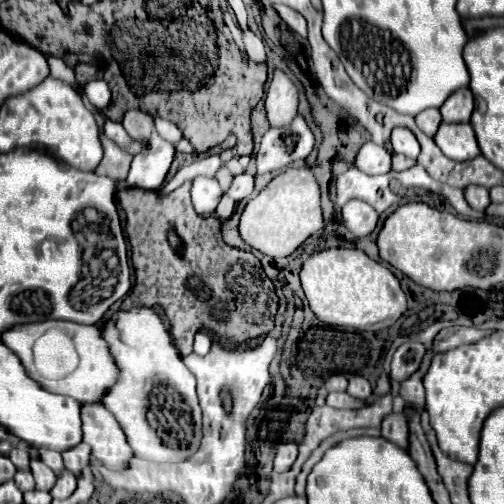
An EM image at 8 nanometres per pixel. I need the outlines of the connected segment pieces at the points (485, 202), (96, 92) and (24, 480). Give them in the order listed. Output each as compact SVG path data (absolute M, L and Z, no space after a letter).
M468 187L464 191L464 195L466 195L466 201L480 213L484 213L486 207L492 203L490 195L488 195L488 189L482 189L482 187Z
M94 79L94 81L86 83L84 93L96 109L104 109L110 103L110 89L108 89L108 83L102 79Z
M18 471L18 473L14 475L14 483L16 483L22 491L34 489L34 477L32 477L30 471Z

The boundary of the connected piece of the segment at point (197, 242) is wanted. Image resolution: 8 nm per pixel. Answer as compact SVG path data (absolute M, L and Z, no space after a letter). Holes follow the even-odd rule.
M140 189L118 193L120 207L126 213L126 233L136 273L136 283L120 309L160 305L170 321L180 355L192 353L194 335L200 329L208 329L232 343L246 343L270 333L280 299L258 257L252 251L226 245L220 233L220 219L216 215L196 215L188 191L176 189L170 195L158 199L158 193ZM170 227L176 227L180 237L178 249L166 239Z

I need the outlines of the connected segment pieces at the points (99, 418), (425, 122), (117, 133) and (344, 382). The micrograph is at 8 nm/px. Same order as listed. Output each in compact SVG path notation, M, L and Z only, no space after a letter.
M104 405L82 407L82 431L84 443L92 447L92 457L104 467L112 471L126 471L130 467L130 459L134 457L132 447L120 423Z
M428 109L428 111L422 111L420 115L416 115L416 123L428 137L434 137L442 123L442 115L438 109Z
M106 119L106 123L104 123L104 135L110 137L110 139L118 139L118 143L120 143L122 147L126 147L132 155L136 155L136 153L142 149L140 143L136 143L136 141L132 141L132 139L128 137L128 133L124 131L124 127L122 127L120 123L114 123L114 121L110 121L110 119Z
M340 373L330 375L328 381L326 381L328 393L332 393L332 391L346 391L346 387L348 387L348 379L346 379L346 375L340 375Z

